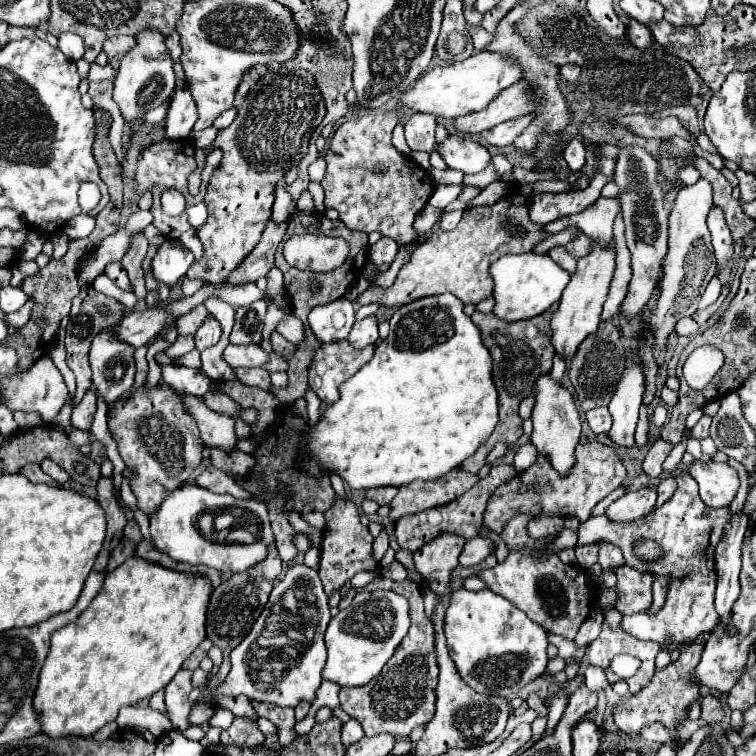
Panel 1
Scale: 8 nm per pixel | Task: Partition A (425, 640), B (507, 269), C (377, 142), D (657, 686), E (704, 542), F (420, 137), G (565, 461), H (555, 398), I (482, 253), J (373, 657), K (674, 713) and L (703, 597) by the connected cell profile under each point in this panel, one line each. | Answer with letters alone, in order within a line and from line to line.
A
B
C
D K
E L
F
G H
I
J

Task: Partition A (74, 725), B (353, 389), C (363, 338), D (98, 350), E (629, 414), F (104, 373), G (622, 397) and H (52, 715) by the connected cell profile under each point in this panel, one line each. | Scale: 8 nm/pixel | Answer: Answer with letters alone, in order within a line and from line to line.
A H
B
C
D F
E G

